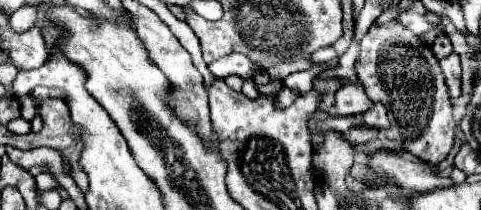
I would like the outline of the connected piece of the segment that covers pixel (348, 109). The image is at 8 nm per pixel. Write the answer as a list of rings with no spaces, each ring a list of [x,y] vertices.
[[[348,83],[336,93],[336,105],[330,115],[344,117],[350,113],[366,113],[368,107],[372,107],[372,101],[368,99],[364,87],[360,83]]]

